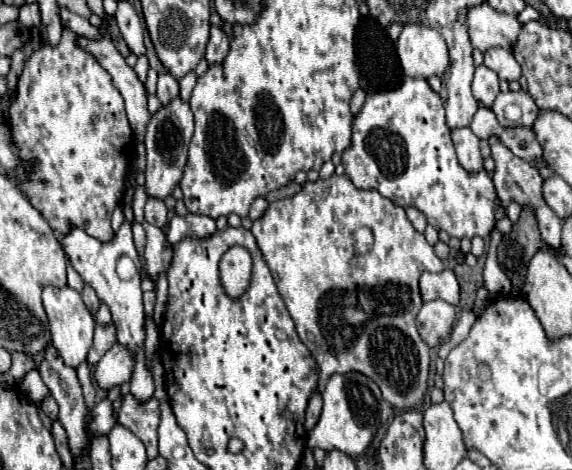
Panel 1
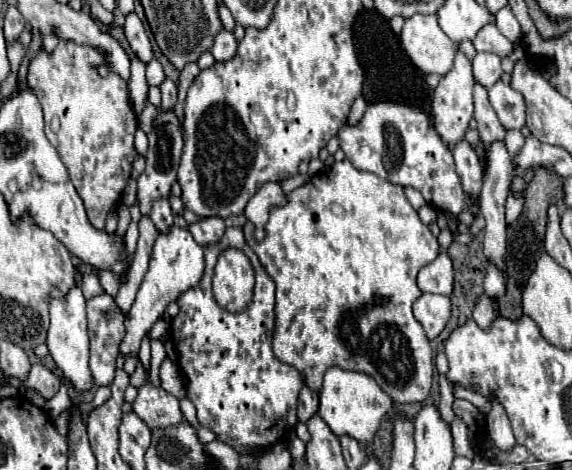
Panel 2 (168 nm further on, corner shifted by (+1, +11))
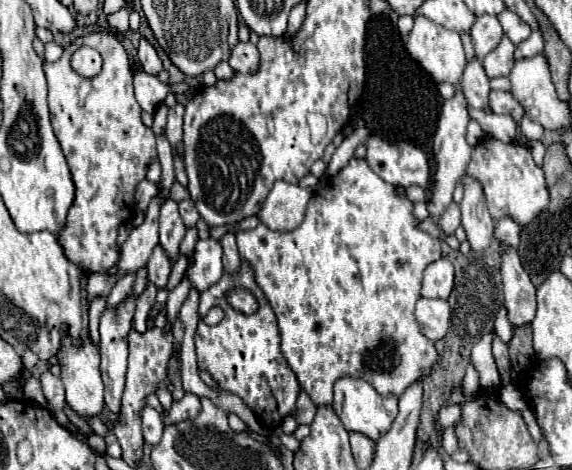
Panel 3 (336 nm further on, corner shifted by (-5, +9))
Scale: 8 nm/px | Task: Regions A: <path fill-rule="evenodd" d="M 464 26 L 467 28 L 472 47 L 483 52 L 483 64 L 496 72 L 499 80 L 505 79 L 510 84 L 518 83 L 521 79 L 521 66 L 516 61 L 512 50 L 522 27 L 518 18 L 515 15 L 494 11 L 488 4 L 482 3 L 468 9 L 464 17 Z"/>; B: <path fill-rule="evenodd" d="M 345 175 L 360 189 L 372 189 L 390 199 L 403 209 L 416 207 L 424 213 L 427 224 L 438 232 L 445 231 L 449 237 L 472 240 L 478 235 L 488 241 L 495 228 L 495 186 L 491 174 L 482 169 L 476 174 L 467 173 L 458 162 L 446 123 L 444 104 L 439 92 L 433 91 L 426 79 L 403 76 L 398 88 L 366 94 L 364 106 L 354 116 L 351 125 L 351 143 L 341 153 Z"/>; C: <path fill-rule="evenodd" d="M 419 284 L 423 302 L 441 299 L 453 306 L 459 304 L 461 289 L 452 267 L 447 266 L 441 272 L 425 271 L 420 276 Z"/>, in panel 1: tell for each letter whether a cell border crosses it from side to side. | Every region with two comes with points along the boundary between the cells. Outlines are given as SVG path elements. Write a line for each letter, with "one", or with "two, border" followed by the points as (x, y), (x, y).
A: two, border (511, 49), (502, 46), (490, 46), (483, 52)
B: one
C: one

